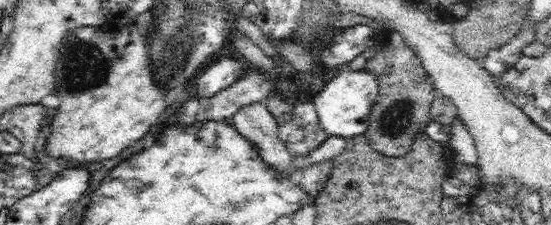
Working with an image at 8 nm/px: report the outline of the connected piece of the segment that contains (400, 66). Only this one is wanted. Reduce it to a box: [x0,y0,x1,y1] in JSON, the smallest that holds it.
[342,29,440,157]

